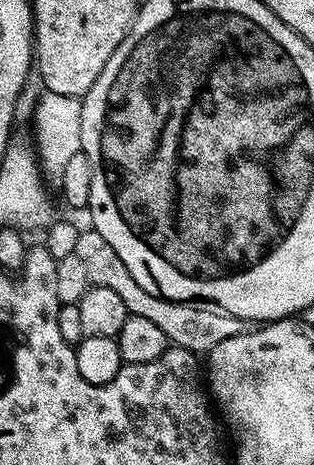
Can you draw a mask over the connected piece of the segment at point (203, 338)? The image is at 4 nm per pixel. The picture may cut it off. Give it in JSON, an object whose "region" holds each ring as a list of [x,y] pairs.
{"region":[[[82,230],[75,246],[67,253],[67,258],[57,262],[55,283],[62,304],[75,304],[87,290],[99,286],[115,290],[115,294],[123,298],[123,306],[127,306],[129,315],[155,322],[155,326],[160,326],[163,334],[167,334],[170,345],[185,348],[194,354],[208,354],[215,346],[219,346],[219,342],[227,342],[227,338],[235,338],[241,332],[254,332],[259,327],[258,321],[241,320],[210,300],[169,300],[157,292],[143,290],[143,286],[139,286],[139,282],[131,278],[131,270],[123,266],[123,258],[115,254],[115,246],[111,246],[111,242],[103,238],[103,234],[92,230]]]}

